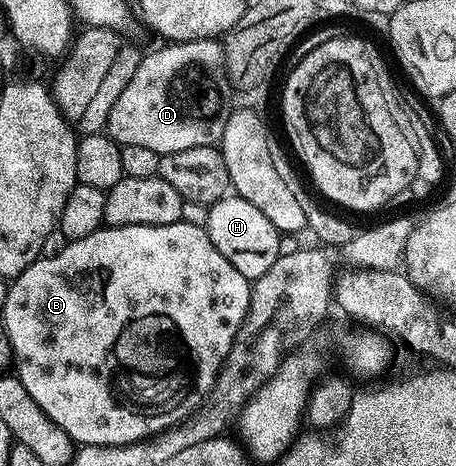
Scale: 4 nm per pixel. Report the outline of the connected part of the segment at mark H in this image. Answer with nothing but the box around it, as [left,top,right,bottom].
[203,195,282,279]

